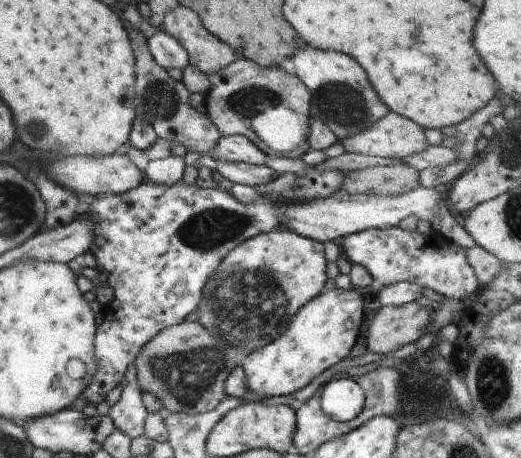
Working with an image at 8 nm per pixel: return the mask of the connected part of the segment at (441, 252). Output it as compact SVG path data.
M398 226L364 230L344 237L341 247L352 264L366 267L366 271L372 275L375 288L410 282L434 289L444 298L464 303L469 302L479 290L476 274L466 259L466 248L456 245L436 230L428 235Z

